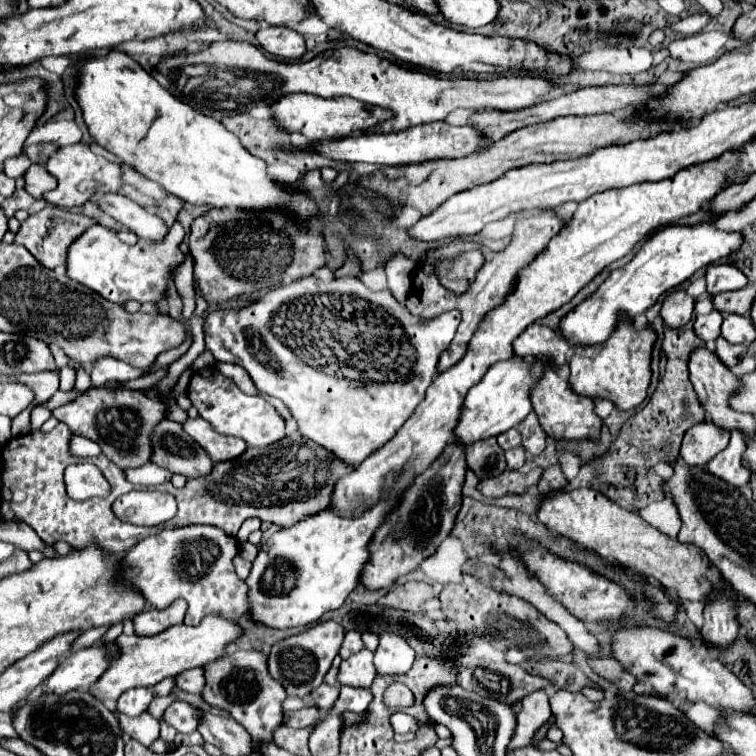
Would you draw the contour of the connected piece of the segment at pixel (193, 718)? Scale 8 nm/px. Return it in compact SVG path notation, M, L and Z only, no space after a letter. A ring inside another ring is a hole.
M175 701L165 711L165 721L169 725L173 725L179 733L193 733L201 725L203 717L201 717L201 713L193 705L183 703L183 701Z

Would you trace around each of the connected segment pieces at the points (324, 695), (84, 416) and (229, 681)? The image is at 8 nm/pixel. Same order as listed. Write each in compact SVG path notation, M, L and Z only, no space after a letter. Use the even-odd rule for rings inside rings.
M327 683L319 685L319 689L315 689L315 691L311 693L311 699L317 703L317 707L319 707L321 711L331 709L331 705L333 705L333 701L335 701L337 697L339 697L339 687L331 687L331 685L327 685Z
M101 387L101 389L89 389L73 403L57 407L53 411L53 417L65 423L71 429L71 433L101 443L103 455L107 455L117 467L133 469L149 461L151 457L149 433L161 419L165 419L165 407L163 403L145 397L141 391Z
M237 649L231 655L207 663L203 671L205 671L205 687L201 697L209 705L227 709L231 717L249 731L253 745L261 741L271 741L271 733L283 721L281 701L287 697L287 693L283 693L283 687L267 673L267 657L259 651Z

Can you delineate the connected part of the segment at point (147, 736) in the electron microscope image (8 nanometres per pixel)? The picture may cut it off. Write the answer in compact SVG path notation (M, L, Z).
M147 711L141 713L137 719L131 719L127 715L117 713L121 729L131 735L135 741L143 743L143 745L151 745L155 739L159 739L159 721L155 717L151 717Z

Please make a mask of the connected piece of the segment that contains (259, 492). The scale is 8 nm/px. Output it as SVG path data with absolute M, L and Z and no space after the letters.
M301 433L283 437L267 447L249 447L237 459L215 463L209 475L187 479L183 489L167 483L167 491L175 495L179 505L177 515L171 519L171 529L205 523L237 535L241 523L249 517L291 527L299 519L327 509L335 481L353 469L353 465L341 461L315 441L305 439Z

